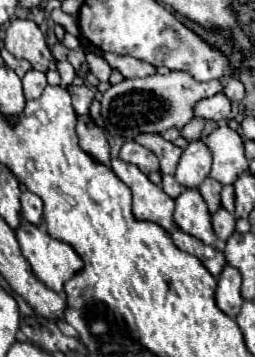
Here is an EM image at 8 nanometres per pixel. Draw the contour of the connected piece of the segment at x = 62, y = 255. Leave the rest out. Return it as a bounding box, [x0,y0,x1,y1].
[16,221,82,293]

